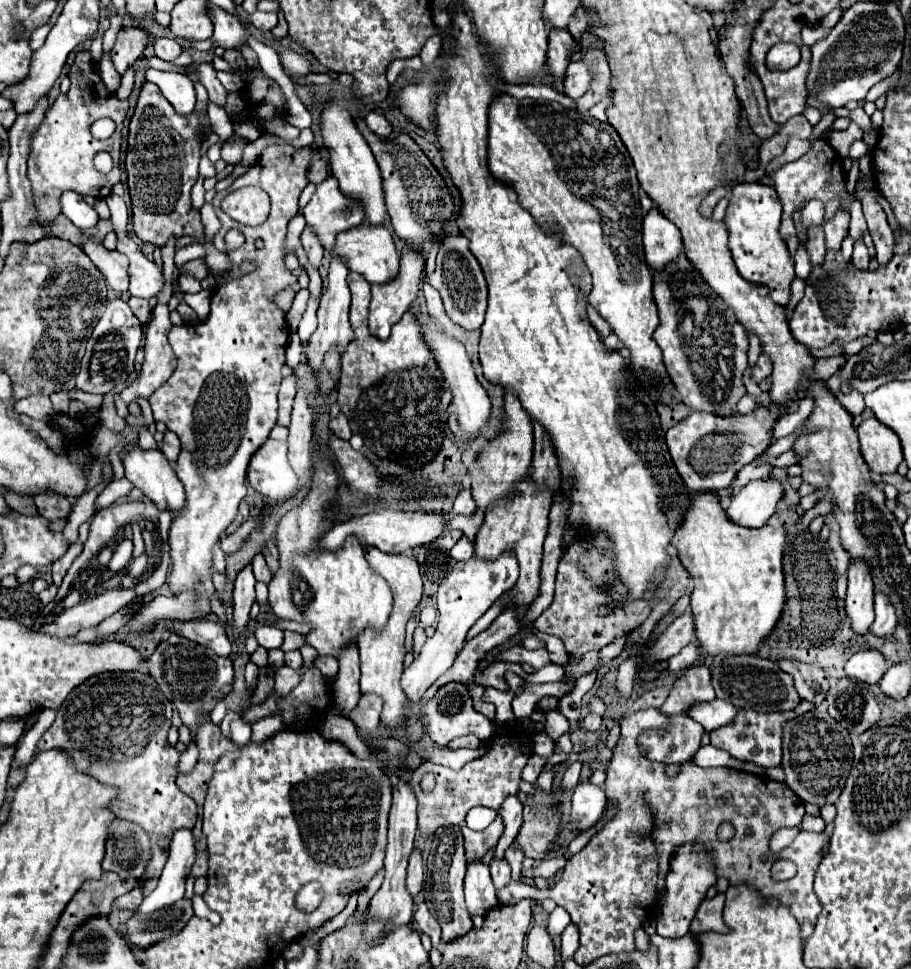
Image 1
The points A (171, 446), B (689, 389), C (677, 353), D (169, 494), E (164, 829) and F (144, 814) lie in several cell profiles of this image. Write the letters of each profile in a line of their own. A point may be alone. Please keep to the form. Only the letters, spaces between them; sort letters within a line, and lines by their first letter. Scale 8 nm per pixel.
A
B C
D
E F

